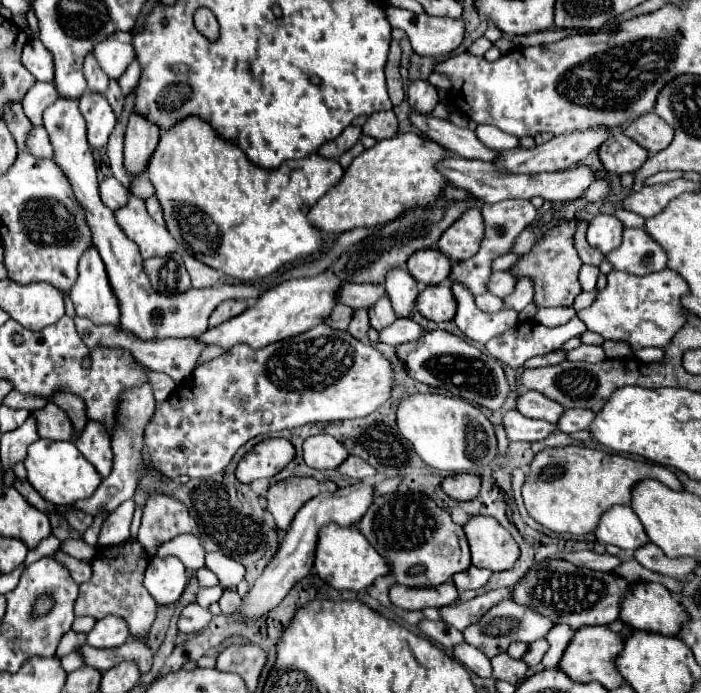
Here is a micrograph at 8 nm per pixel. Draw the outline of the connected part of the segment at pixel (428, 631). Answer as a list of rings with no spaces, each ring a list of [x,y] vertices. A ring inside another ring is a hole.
[[[420,620],[418,624],[418,630],[428,636],[430,640],[434,640],[436,644],[444,646],[444,648],[452,648],[456,644],[460,644],[464,638],[462,638],[462,632],[444,624],[444,622],[432,622],[432,620]]]

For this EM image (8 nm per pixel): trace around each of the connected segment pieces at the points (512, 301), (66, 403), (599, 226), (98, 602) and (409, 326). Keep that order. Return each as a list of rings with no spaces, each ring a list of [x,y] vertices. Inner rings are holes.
[[[520,278],[516,290],[508,298],[504,298],[504,308],[520,312],[530,302],[532,302],[532,278]]]
[[[58,392],[58,394],[54,396],[54,400],[56,400],[56,404],[68,414],[68,418],[70,418],[70,422],[72,422],[72,428],[74,428],[72,442],[76,442],[76,440],[78,440],[78,434],[84,430],[84,426],[86,426],[86,422],[88,422],[88,418],[86,418],[86,414],[84,414],[84,402],[82,402],[78,396],[70,394],[70,392]]]
[[[600,214],[596,216],[586,232],[588,244],[596,250],[600,250],[604,256],[610,254],[612,250],[616,250],[616,246],[620,246],[622,242],[622,222],[616,216],[610,214]]]
[[[128,540],[112,548],[102,548],[98,556],[92,560],[92,570],[94,570],[92,580],[86,584],[80,584],[80,596],[76,600],[74,614],[92,616],[96,620],[106,618],[108,614],[118,616],[128,624],[132,640],[136,642],[144,640],[144,636],[150,632],[150,626],[156,618],[156,608],[158,608],[154,598],[142,586],[148,558],[150,556],[146,554],[146,550],[140,546],[138,540]]]
[[[398,318],[392,326],[388,326],[380,332],[380,342],[400,346],[404,342],[414,342],[422,334],[424,334],[424,328],[420,324],[416,324],[410,318]]]

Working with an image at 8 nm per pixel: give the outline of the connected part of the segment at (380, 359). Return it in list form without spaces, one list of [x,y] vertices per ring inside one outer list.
[[[320,324],[304,334],[268,344],[260,350],[234,346],[228,354],[200,364],[190,378],[176,386],[168,400],[156,402],[156,414],[144,428],[144,444],[150,460],[166,478],[172,480],[182,474],[190,478],[210,478],[230,462],[242,444],[258,434],[296,428],[308,422],[362,418],[388,402],[392,390],[394,368],[386,356],[382,356],[372,344],[364,344],[344,330],[332,330],[328,324]]]

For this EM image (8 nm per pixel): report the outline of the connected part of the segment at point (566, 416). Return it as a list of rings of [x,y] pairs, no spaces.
[[[566,410],[560,418],[560,430],[570,434],[570,432],[578,432],[578,430],[586,430],[592,424],[592,418],[596,418],[596,412],[592,410]]]

